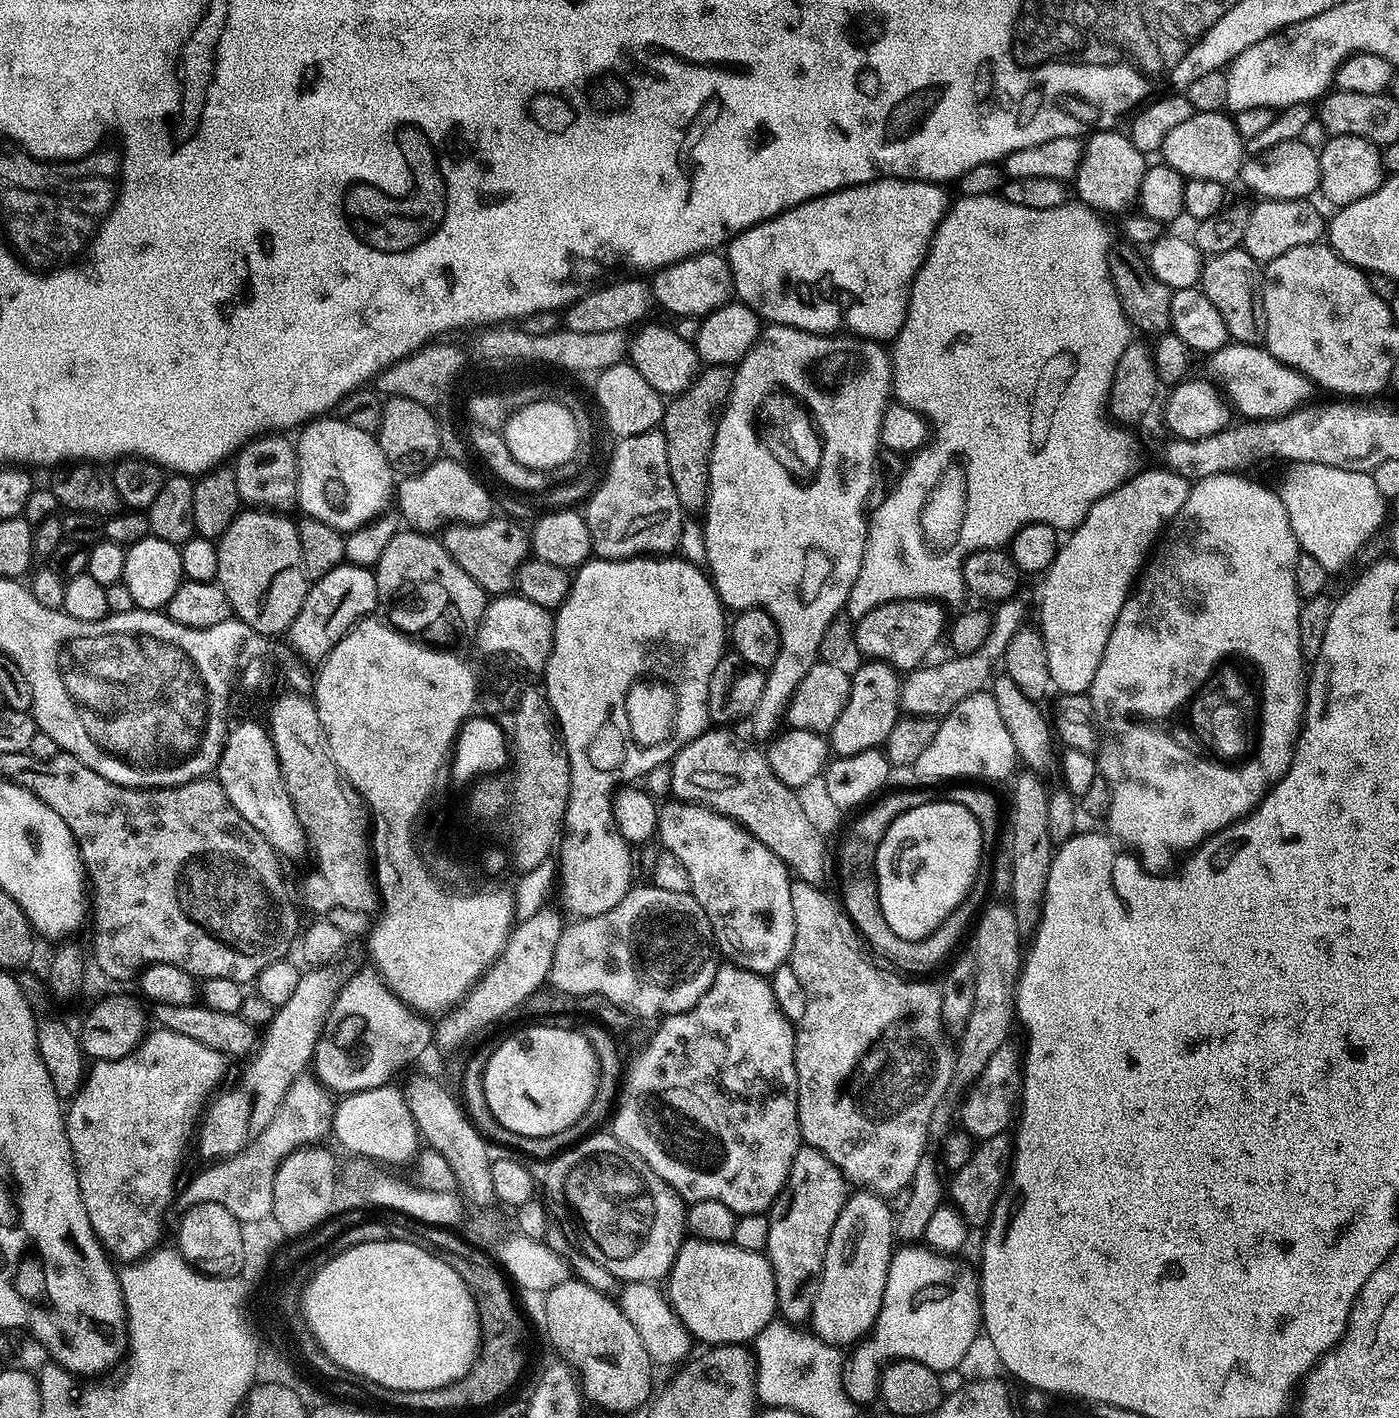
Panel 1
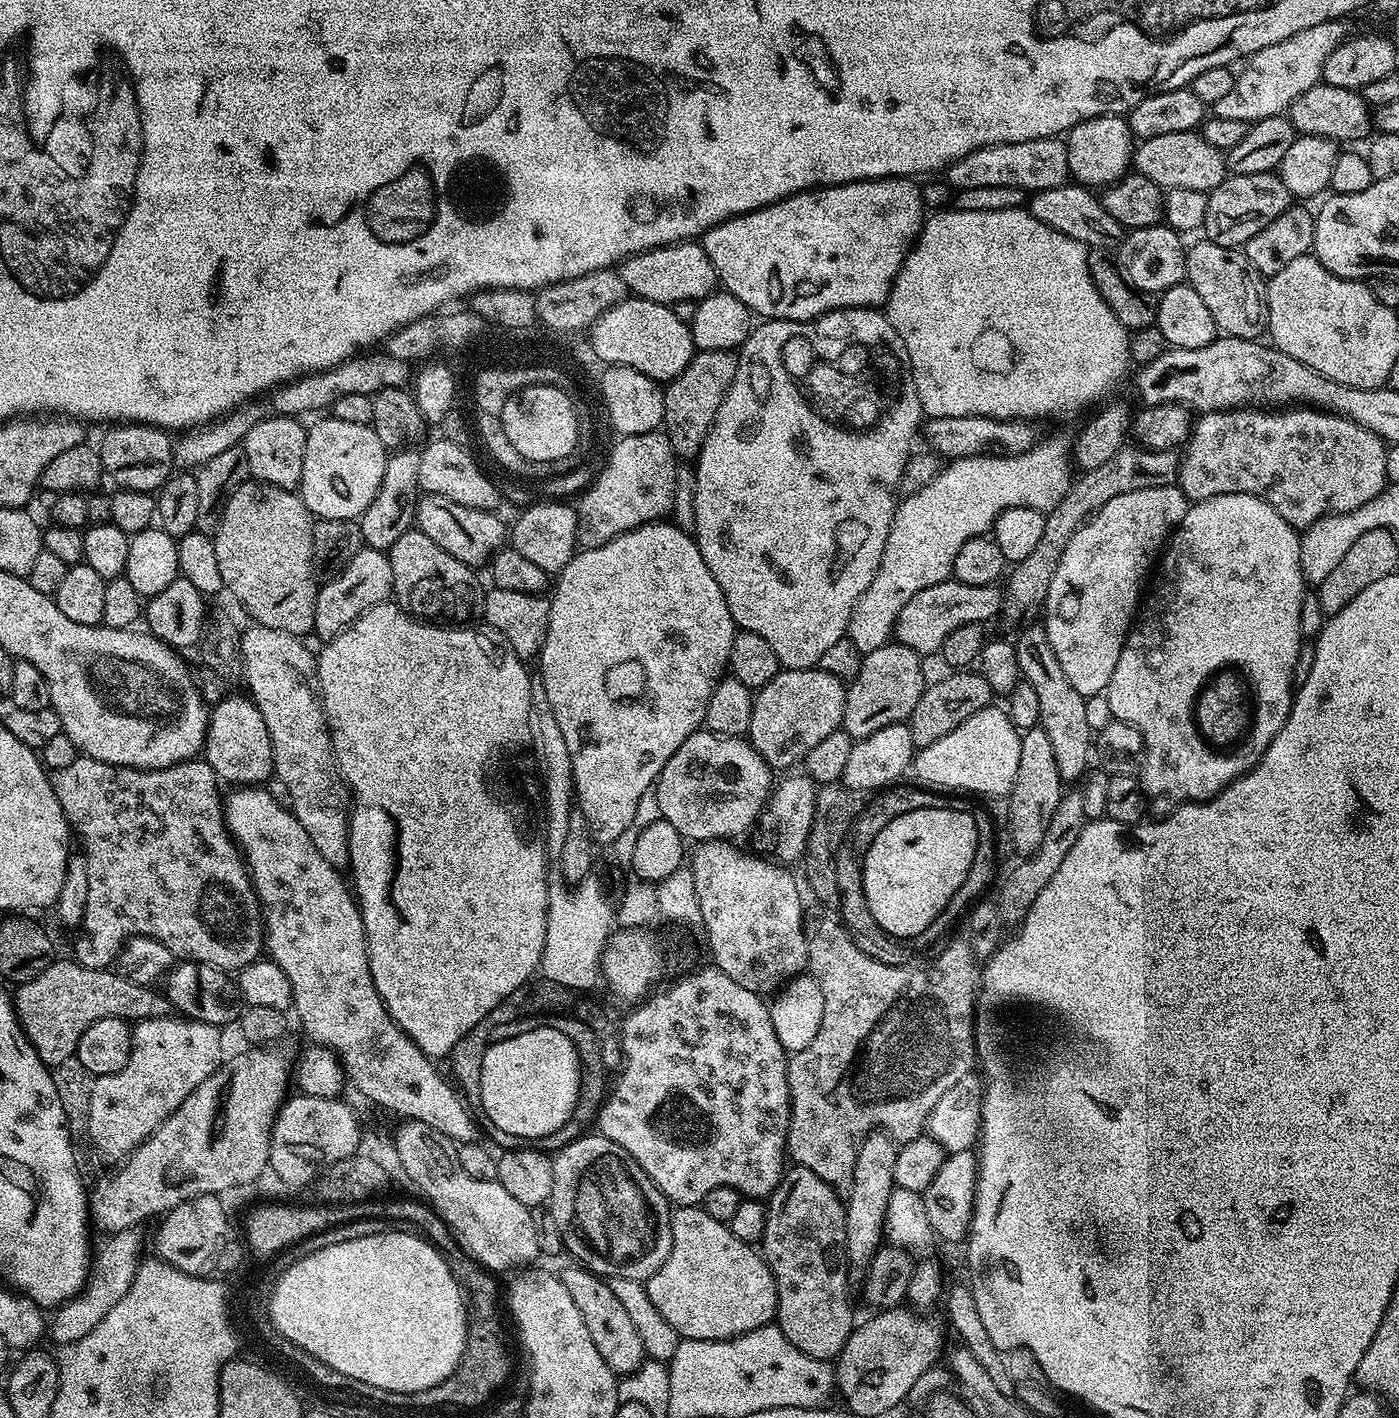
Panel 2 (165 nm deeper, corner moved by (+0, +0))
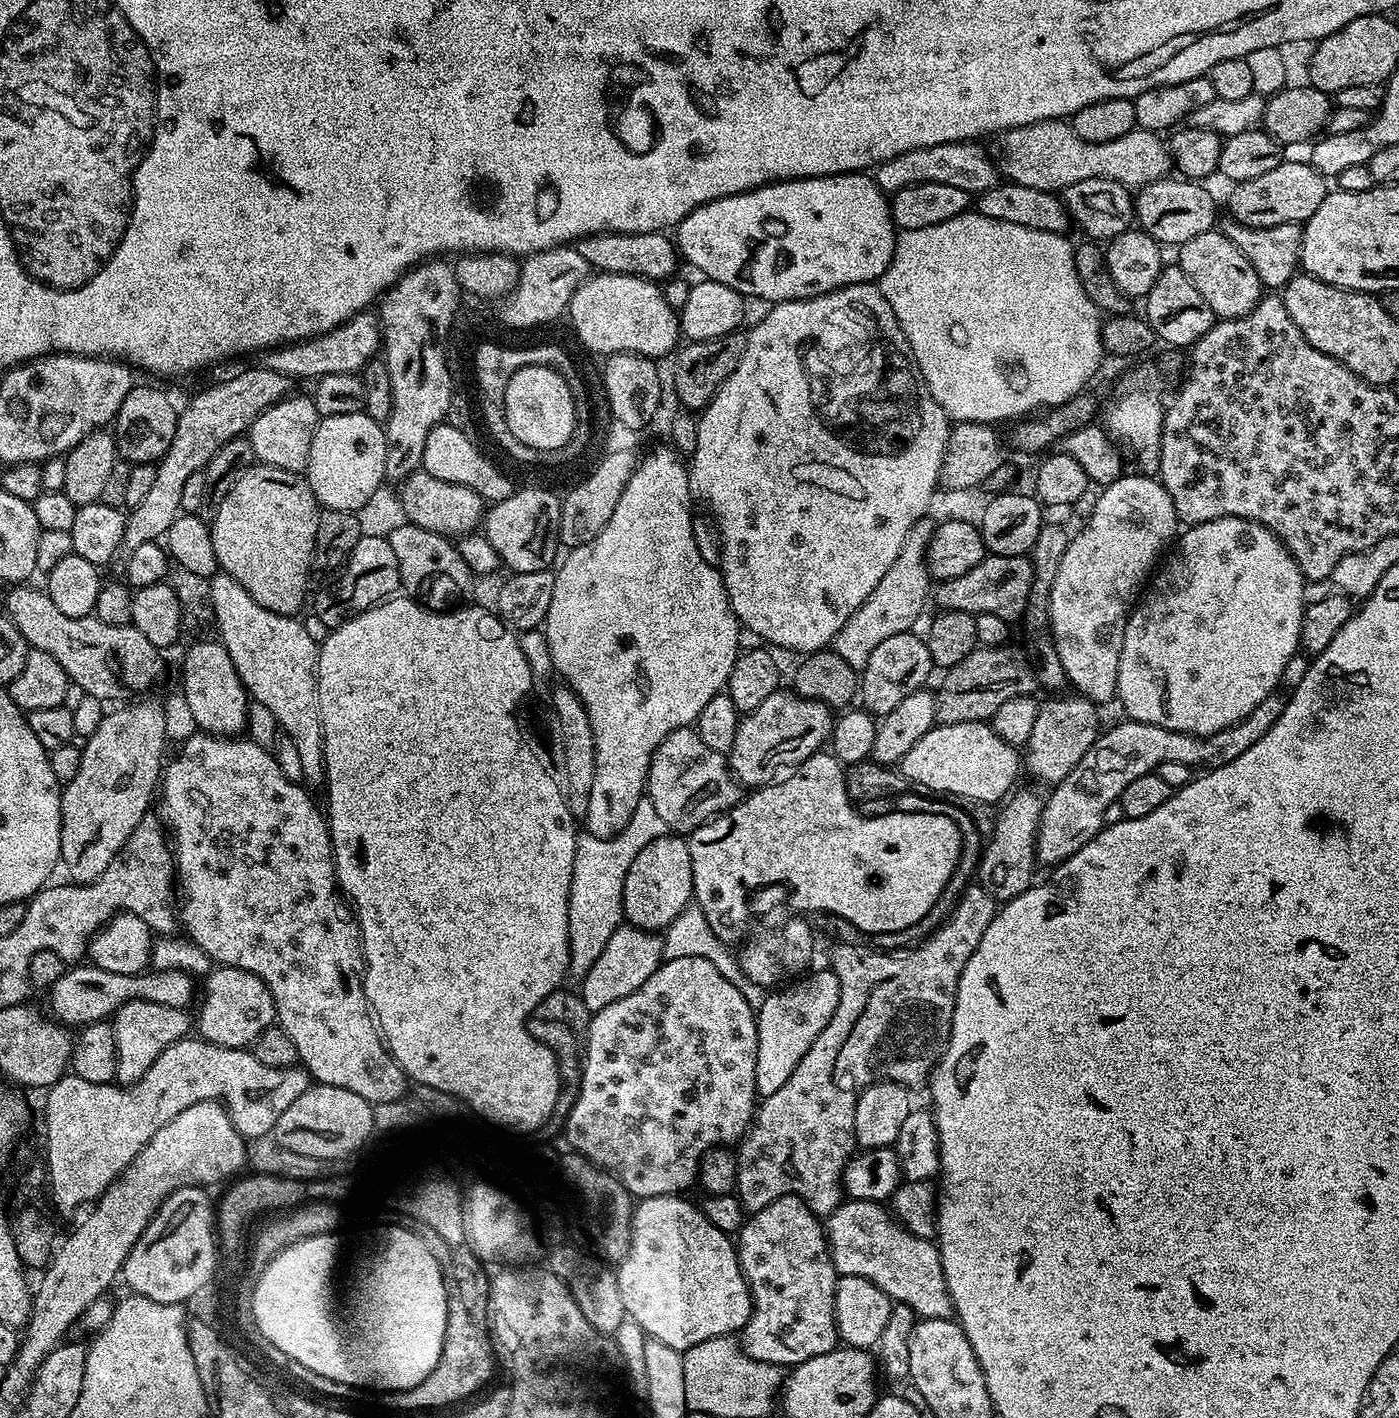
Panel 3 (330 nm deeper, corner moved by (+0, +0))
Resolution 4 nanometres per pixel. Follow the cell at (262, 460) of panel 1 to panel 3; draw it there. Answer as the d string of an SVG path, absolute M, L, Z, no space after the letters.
M293 394L285 400L279 400L277 404L265 410L246 433L256 460L261 464L278 466L278 470L307 473L310 462L310 442L314 442L316 425L321 419L322 417L316 413L311 395Z

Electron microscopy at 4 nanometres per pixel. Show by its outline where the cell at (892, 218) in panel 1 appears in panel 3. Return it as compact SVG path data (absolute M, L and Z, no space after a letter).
M843 172L837 176L807 176L801 180L777 180L771 184L763 184L760 188L752 188L749 192L739 192L733 196L723 196L709 204L695 208L681 224L674 229L674 243L679 255L684 256L697 268L701 277L722 282L722 286L730 286L745 298L753 296L756 300L779 302L781 300L809 300L833 292L836 288L845 288L851 284L871 284L879 281L882 273L890 266L890 258L894 258L894 246L898 229L892 220L892 206L889 197L876 185L875 179L864 172Z

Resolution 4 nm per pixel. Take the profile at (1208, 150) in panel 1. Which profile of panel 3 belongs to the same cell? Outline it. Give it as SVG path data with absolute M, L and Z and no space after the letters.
M1067 119L1043 120L1021 128L1008 128L995 140L994 163L1005 181L1057 194L1074 182L1082 182L1082 178L1095 176L1105 176L1129 190L1139 190L1150 182L1165 179L1174 168L1167 143L1145 128L1135 127L1122 134L1122 138L1095 144L1078 138Z

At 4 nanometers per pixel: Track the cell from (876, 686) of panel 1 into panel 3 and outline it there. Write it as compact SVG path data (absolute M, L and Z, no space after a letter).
M909 630L902 634L894 634L886 638L886 642L874 646L874 654L870 654L870 662L859 673L859 699L864 699L863 707L877 718L883 718L910 694L921 691L932 672L934 661L932 651L928 649L927 639L923 635L915 636L915 631Z

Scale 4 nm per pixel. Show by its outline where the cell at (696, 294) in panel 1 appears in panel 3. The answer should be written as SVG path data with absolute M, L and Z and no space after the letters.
M593 232L591 236L581 236L574 247L586 258L589 269L596 272L643 276L653 282L663 282L677 275L678 249L673 237L664 232Z

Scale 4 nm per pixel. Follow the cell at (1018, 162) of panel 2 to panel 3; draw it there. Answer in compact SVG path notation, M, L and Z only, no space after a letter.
M961 142L906 150L906 154L898 154L875 165L876 185L885 194L922 182L942 182L945 186L958 186L958 190L966 190L969 194L985 192L998 183L998 169L993 157L989 153L987 156L978 145L979 143L976 142Z

